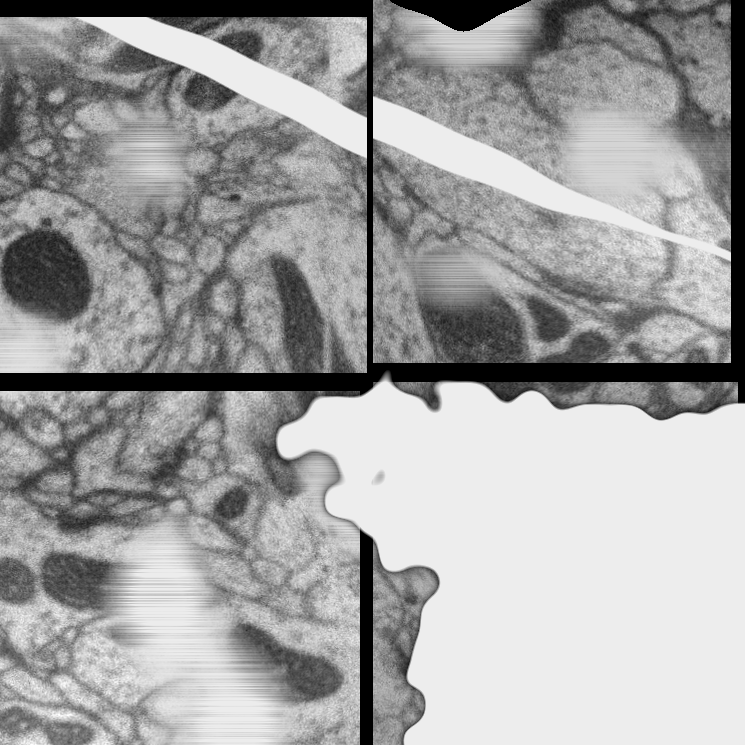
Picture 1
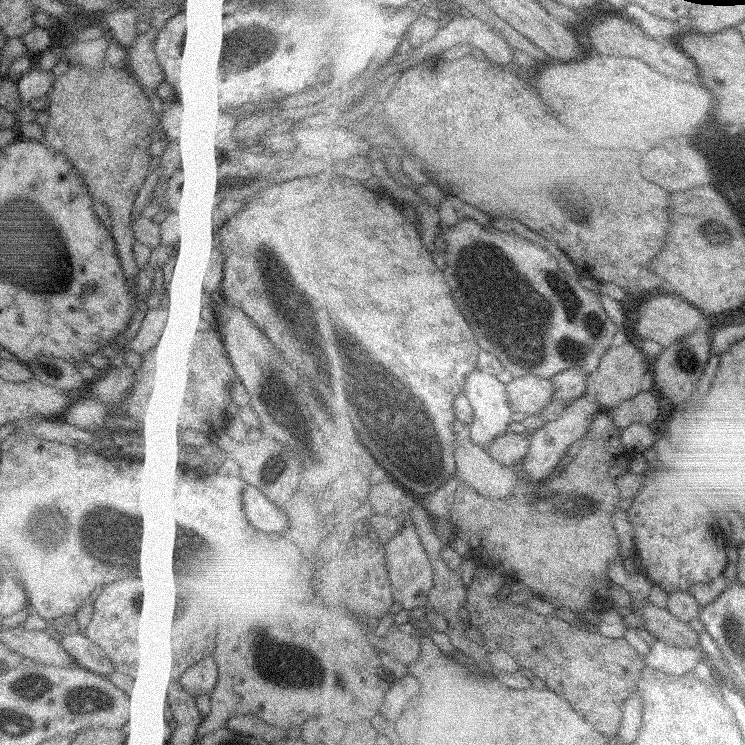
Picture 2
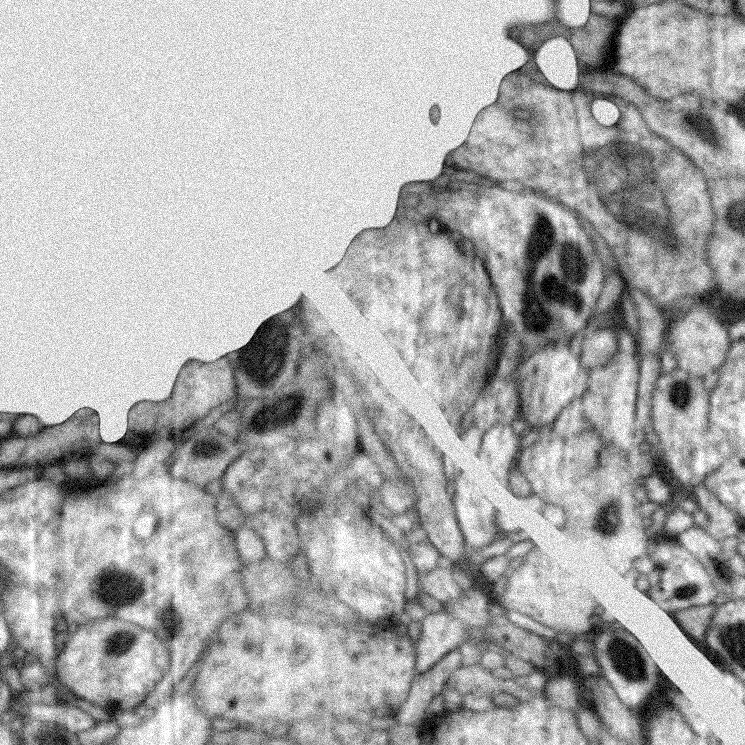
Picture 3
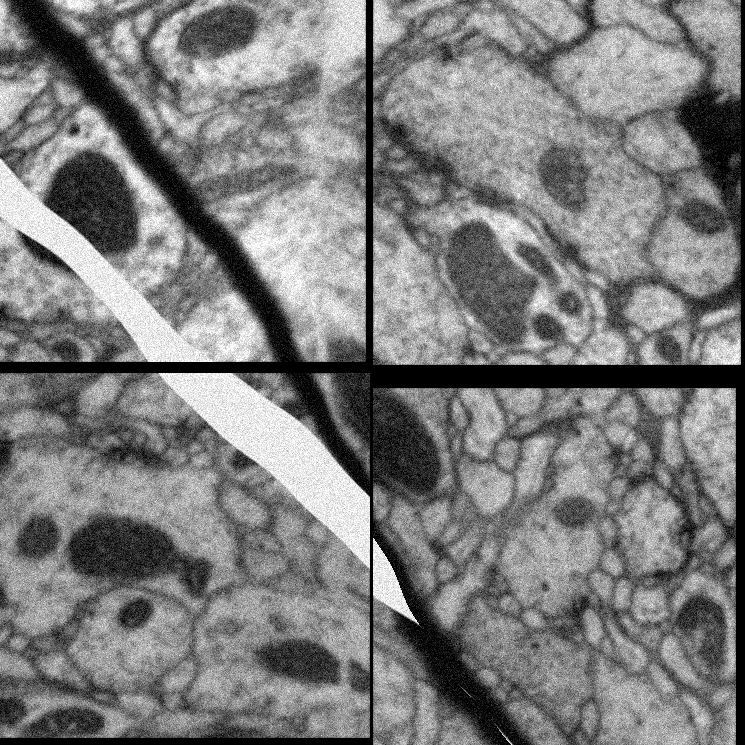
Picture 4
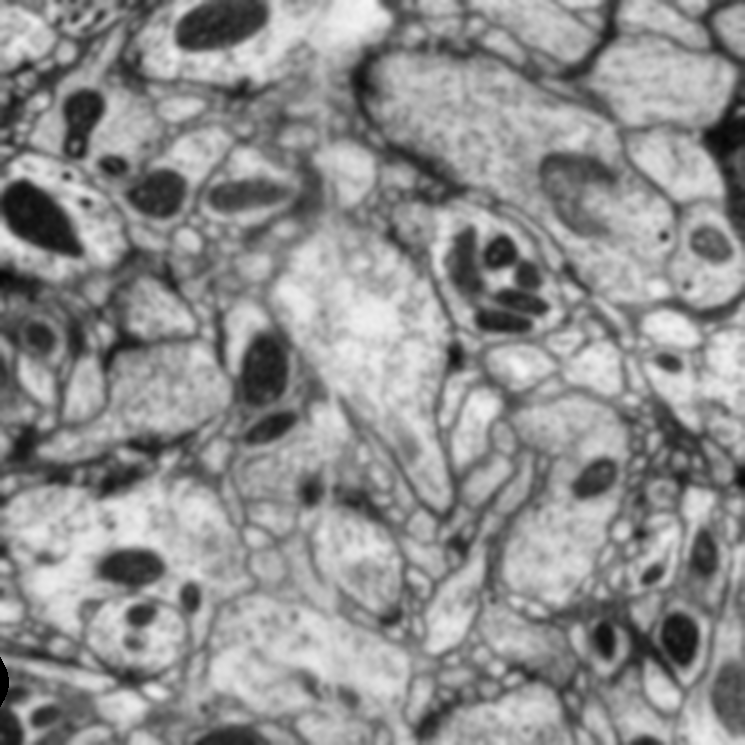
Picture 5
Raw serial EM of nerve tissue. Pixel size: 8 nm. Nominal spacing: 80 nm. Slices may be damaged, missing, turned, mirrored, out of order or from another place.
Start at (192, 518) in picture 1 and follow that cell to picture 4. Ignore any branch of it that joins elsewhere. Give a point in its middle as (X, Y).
(244, 510)

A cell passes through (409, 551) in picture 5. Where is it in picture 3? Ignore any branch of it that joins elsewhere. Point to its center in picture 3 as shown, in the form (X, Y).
(440, 584)

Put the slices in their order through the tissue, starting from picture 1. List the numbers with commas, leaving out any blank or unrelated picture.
1, 2, 4, 5, 3

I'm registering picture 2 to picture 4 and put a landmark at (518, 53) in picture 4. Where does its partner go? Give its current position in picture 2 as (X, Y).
(510, 64)

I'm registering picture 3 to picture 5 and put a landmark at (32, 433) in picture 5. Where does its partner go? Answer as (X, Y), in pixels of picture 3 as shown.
(24, 430)

